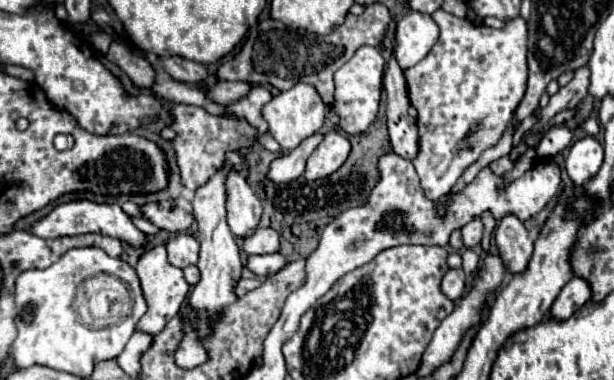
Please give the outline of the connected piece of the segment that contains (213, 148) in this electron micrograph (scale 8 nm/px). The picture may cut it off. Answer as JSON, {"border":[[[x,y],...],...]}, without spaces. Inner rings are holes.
{"border":[[[255,85],[251,91],[241,97],[241,101],[235,101],[233,105],[225,105],[223,115],[211,115],[203,107],[193,105],[175,105],[171,109],[171,129],[177,133],[177,137],[171,141],[175,155],[177,155],[177,167],[181,171],[181,183],[195,191],[201,185],[213,177],[219,169],[225,165],[225,155],[229,151],[241,151],[251,147],[257,141],[257,133],[263,135],[267,131],[267,121],[261,117],[261,107],[271,101],[269,89]]]}

